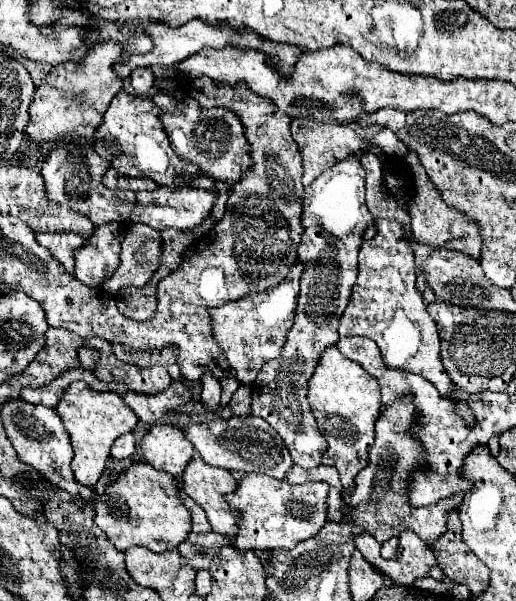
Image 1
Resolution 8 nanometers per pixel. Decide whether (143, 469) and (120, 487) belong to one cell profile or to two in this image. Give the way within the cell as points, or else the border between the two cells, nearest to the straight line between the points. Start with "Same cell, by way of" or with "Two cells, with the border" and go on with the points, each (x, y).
Same cell, by way of (129, 492)

